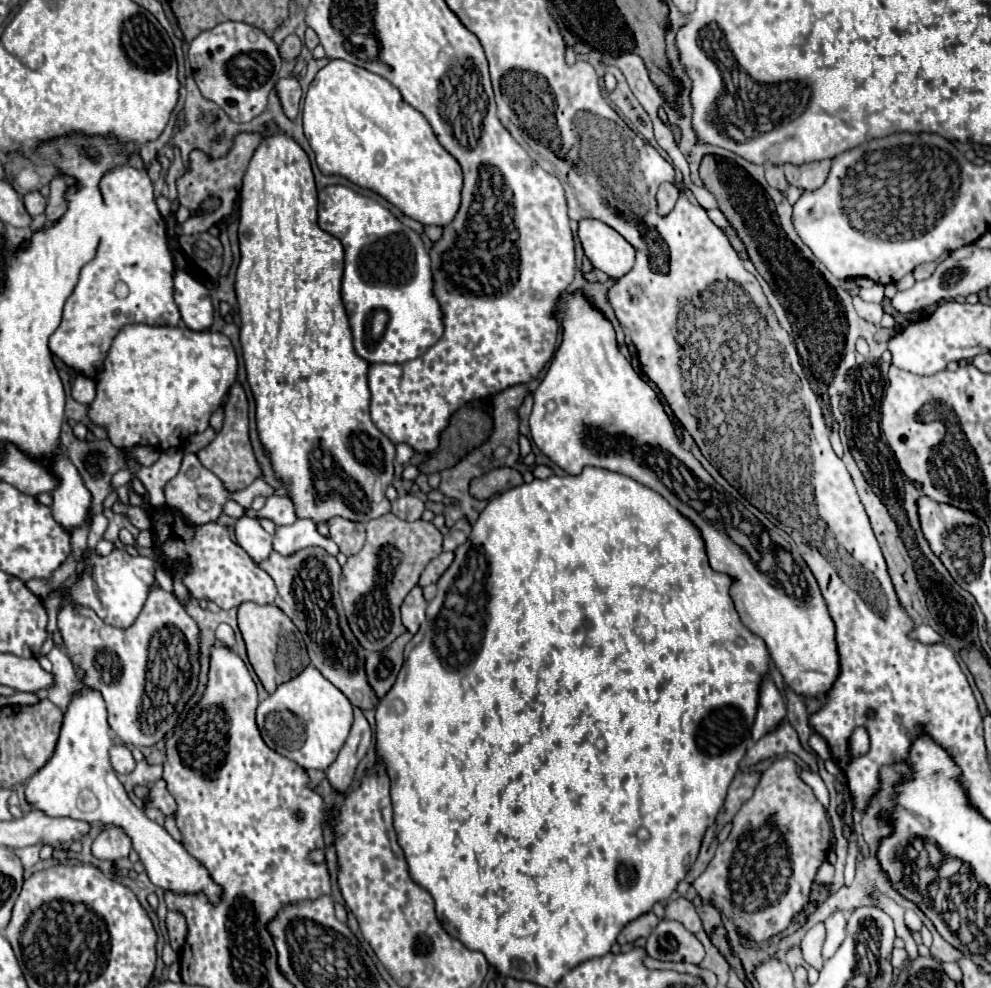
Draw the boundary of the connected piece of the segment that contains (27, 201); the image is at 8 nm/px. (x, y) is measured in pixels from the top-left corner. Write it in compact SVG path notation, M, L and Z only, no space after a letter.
M30 192L30 194L26 194L24 198L24 206L26 206L26 210L28 210L28 214L30 216L38 216L38 214L42 214L44 210L46 210L46 198L40 194L40 192Z

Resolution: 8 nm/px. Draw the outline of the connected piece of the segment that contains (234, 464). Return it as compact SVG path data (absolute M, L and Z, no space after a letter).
M240 382L232 384L224 412L226 416L224 416L222 430L206 448L198 452L198 458L204 468L214 472L224 482L224 486L228 486L228 490L244 490L260 476L260 468L256 464L250 438L248 438L248 400L246 400L246 392L240 386Z

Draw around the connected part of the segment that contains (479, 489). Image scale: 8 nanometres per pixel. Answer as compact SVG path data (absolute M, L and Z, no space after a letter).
M496 468L496 470L482 474L480 478L474 478L470 482L470 494L478 500L488 500L490 496L506 492L506 490L520 486L520 484L524 484L524 480L522 480L522 474L518 470Z

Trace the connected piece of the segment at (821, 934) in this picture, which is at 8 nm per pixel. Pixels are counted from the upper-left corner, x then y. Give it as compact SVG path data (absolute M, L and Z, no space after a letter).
M818 922L814 924L802 938L802 954L804 954L804 960L814 966L816 970L822 968L822 944L824 944L824 938L826 938L826 930L824 930L824 924Z

